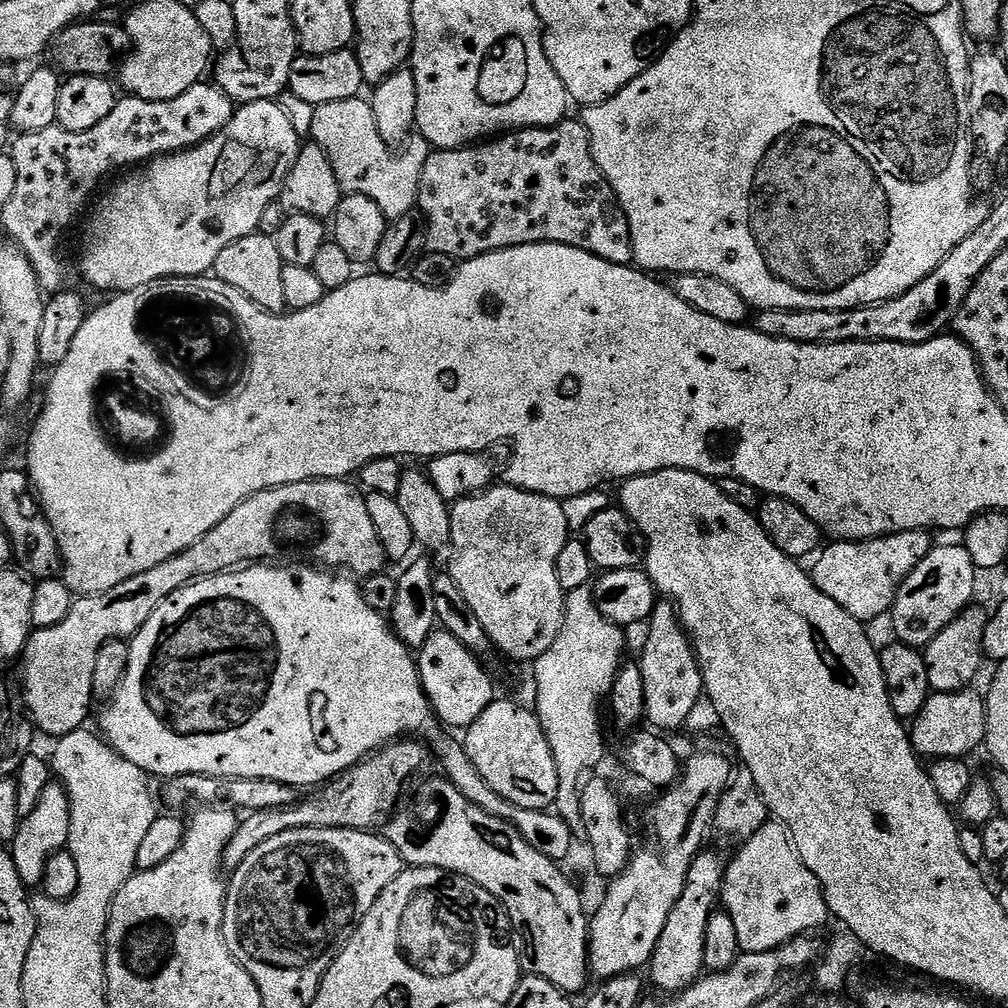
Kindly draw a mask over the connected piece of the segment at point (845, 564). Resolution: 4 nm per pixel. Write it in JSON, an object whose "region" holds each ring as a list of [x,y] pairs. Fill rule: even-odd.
{"region":[[[906,530],[873,540],[832,542],[828,549],[825,547],[815,557],[816,565],[810,568],[810,575],[818,590],[822,590],[826,598],[834,598],[846,614],[861,622],[876,620],[879,616],[887,617],[902,582],[934,547],[934,540],[928,536],[931,535],[924,530]]]}

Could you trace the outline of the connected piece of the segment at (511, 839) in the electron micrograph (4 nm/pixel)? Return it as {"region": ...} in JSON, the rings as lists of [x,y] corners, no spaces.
{"region":[[[439,778],[440,780],[428,780],[416,792],[416,797],[405,803],[393,815],[387,824],[383,825],[382,835],[398,850],[398,854],[403,858],[405,865],[413,868],[441,868],[447,872],[456,872],[459,876],[465,876],[466,879],[474,881],[478,886],[482,886],[495,898],[504,905],[508,912],[509,918],[512,920],[512,927],[524,939],[524,948],[522,944],[522,964],[525,969],[533,976],[540,976],[546,982],[550,982],[555,988],[560,989],[565,994],[573,994],[572,992],[580,992],[587,986],[590,981],[590,965],[588,963],[588,925],[590,923],[589,913],[584,913],[584,900],[580,897],[580,892],[564,877],[564,872],[559,863],[550,858],[546,858],[546,854],[542,854],[538,850],[534,850],[534,846],[530,844],[518,832],[516,827],[510,822],[506,822],[502,818],[496,818],[494,814],[488,814],[486,810],[482,810],[482,806],[476,806],[474,802],[470,802],[470,798],[466,798],[466,794],[462,794],[457,790],[456,785],[447,778]]]}

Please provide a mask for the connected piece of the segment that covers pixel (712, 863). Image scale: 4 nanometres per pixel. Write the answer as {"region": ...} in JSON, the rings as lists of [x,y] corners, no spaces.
{"region":[[[702,850],[694,858],[686,874],[686,886],[682,890],[682,898],[674,902],[670,918],[666,918],[666,926],[662,929],[662,938],[658,938],[658,946],[652,955],[650,965],[652,980],[664,994],[685,992],[705,971],[706,922],[710,922],[713,912],[717,911],[721,903],[724,873],[728,871],[729,866],[727,859],[723,860],[718,853],[708,851]]]}

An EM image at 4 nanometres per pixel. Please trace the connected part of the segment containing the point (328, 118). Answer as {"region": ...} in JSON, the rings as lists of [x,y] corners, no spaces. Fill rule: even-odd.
{"region":[[[360,96],[342,102],[317,104],[313,112],[316,113],[312,116],[311,139],[324,151],[326,158],[330,158],[341,193],[365,196],[370,202],[378,202],[378,210],[382,210],[389,222],[401,220],[413,211],[411,208],[417,207],[422,168],[430,154],[427,140],[413,139],[403,150],[389,148],[386,142],[382,142],[382,134],[378,134],[371,103]]]}

